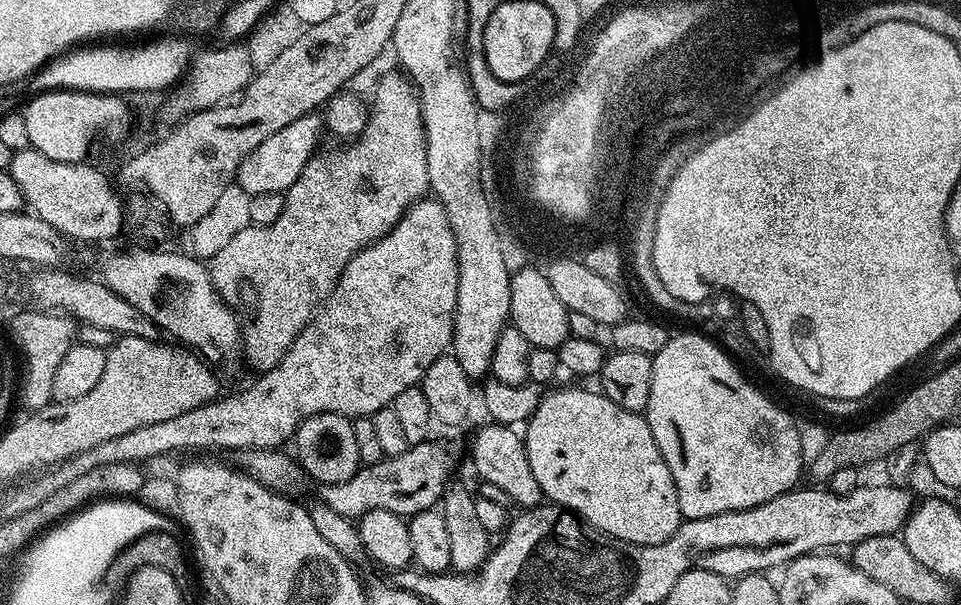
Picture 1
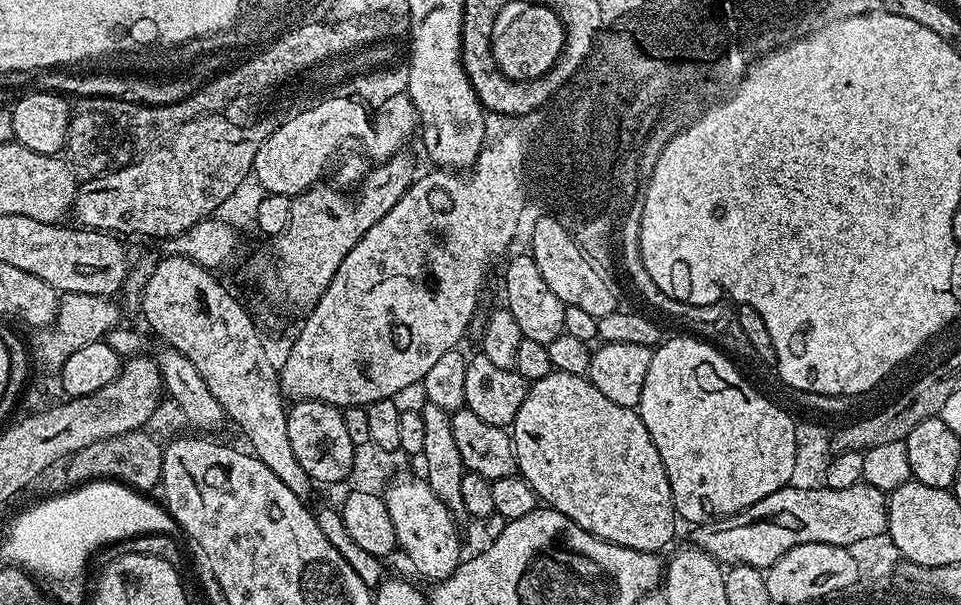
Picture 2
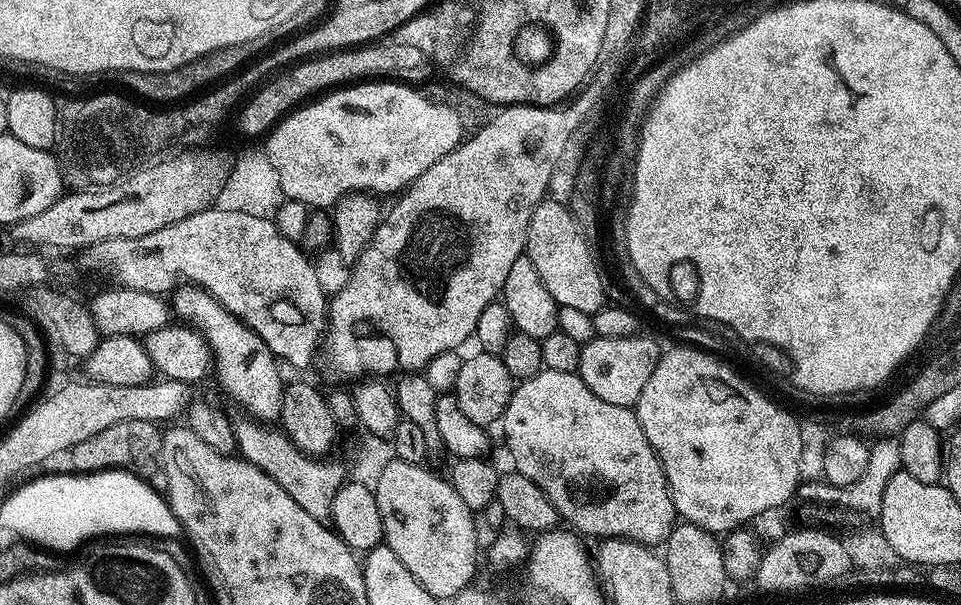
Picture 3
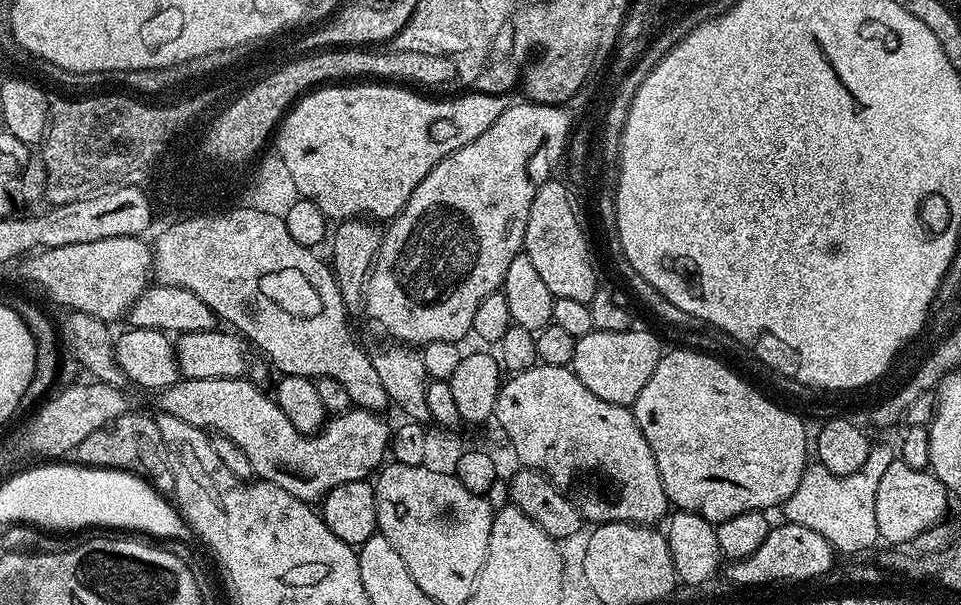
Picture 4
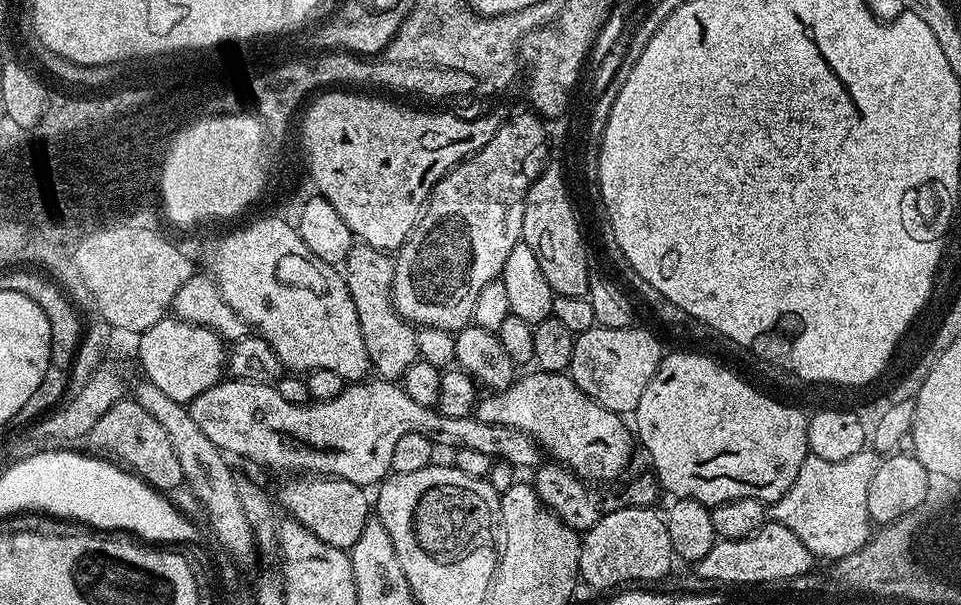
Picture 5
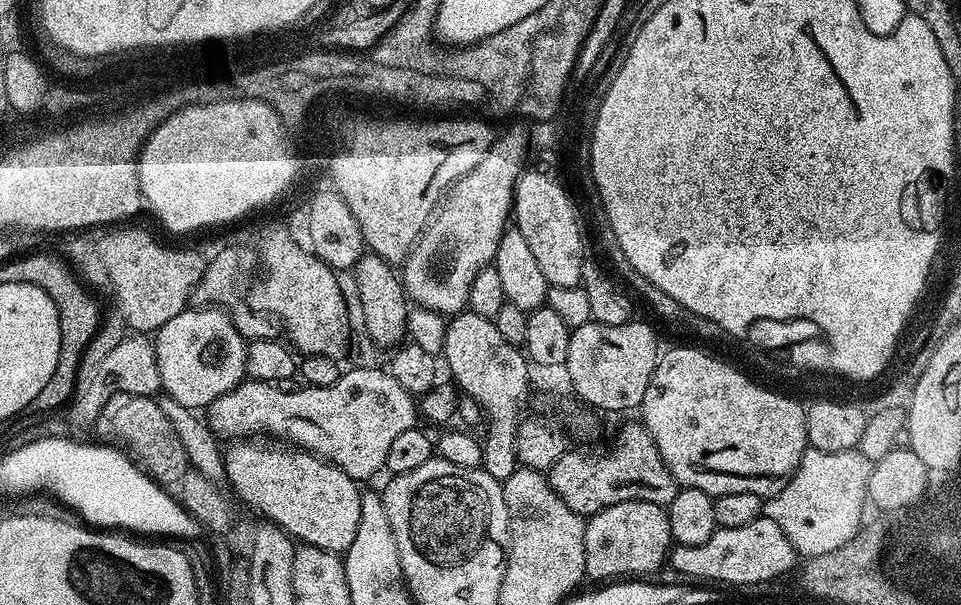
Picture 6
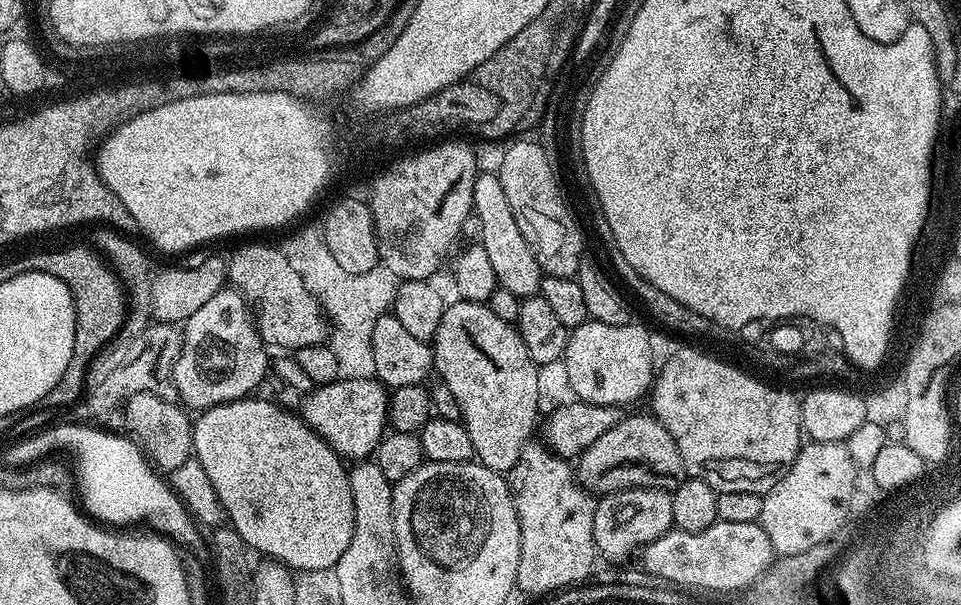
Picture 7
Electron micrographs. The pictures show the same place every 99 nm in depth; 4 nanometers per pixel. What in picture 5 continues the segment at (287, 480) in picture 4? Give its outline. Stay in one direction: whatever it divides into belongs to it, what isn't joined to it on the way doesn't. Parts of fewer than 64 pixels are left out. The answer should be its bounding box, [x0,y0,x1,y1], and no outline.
[186,378,542,490]

